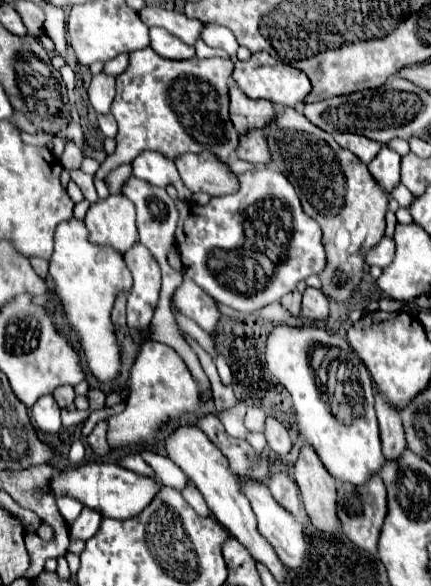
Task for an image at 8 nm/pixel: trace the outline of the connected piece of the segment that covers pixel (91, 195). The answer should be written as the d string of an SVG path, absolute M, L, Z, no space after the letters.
M79 169L69 171L69 175L71 175L71 179L79 185L79 189L81 189L83 195L85 195L85 199L87 199L89 203L95 203L95 201L97 201L97 191L95 191L95 185L93 185L93 177L91 177L91 175L85 175L85 173L79 171Z

